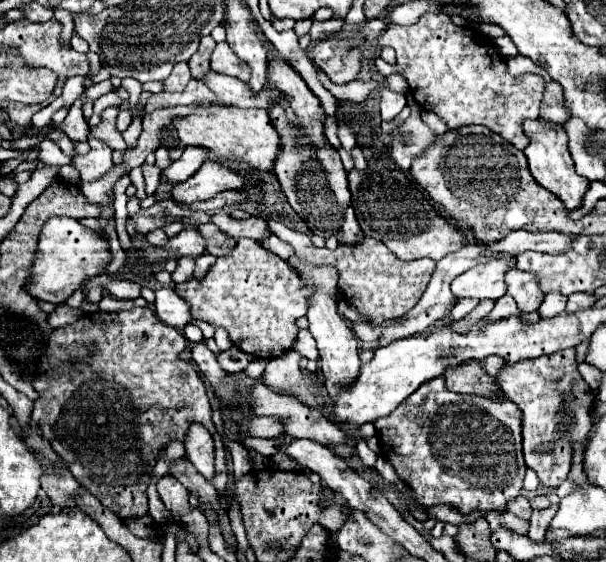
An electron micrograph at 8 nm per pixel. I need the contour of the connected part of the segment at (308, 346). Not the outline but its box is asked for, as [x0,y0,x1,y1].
[294,331,318,359]

